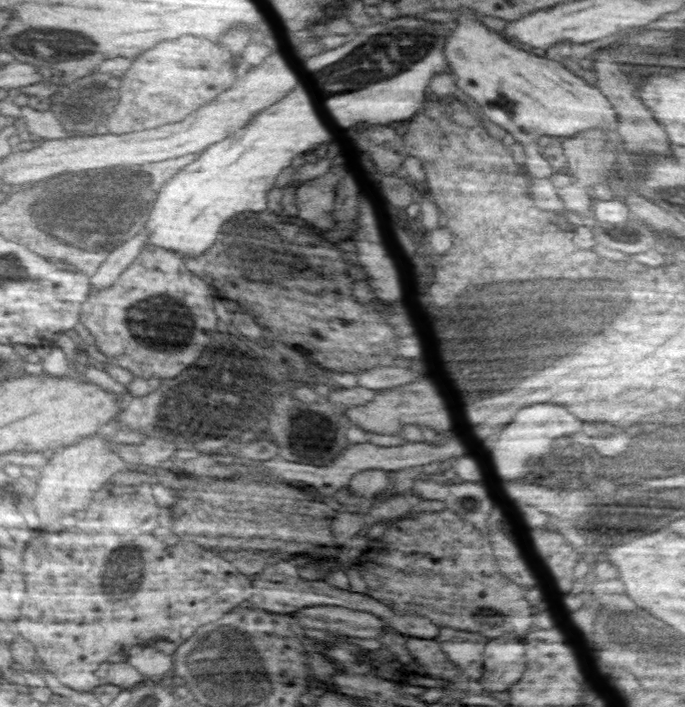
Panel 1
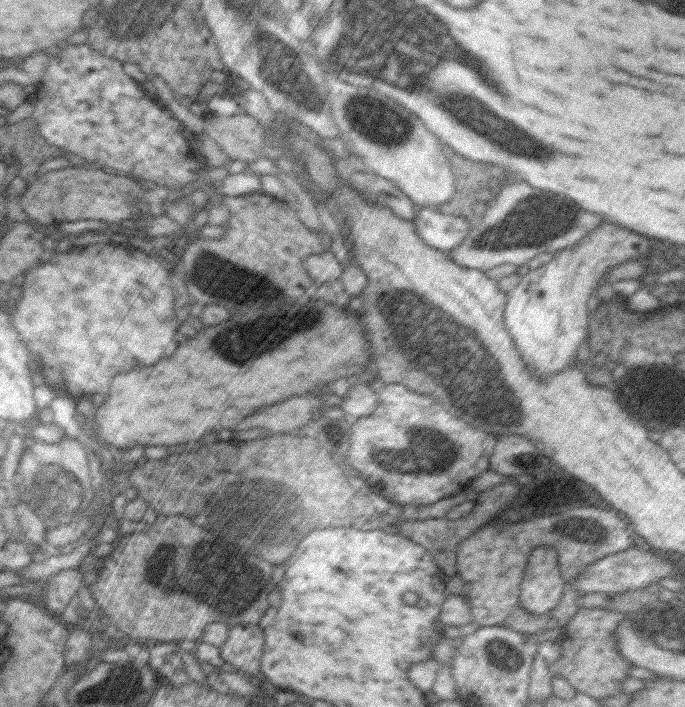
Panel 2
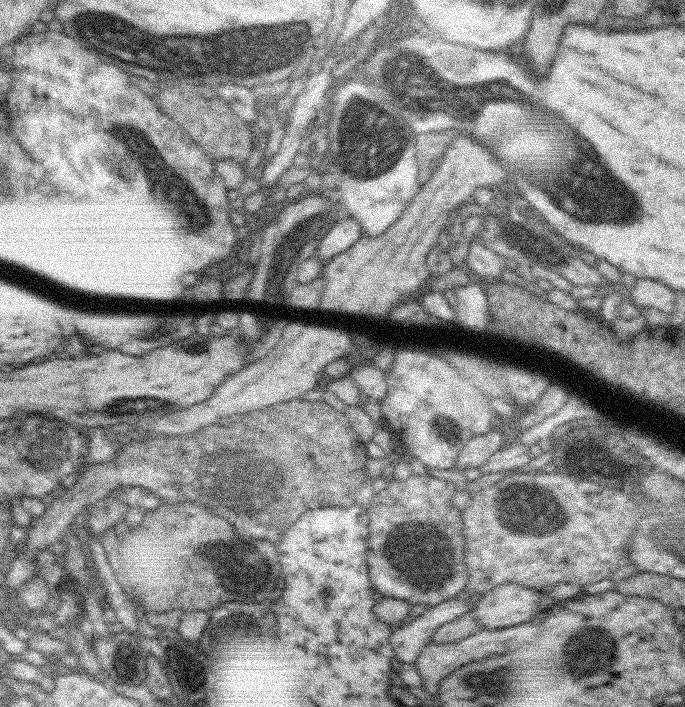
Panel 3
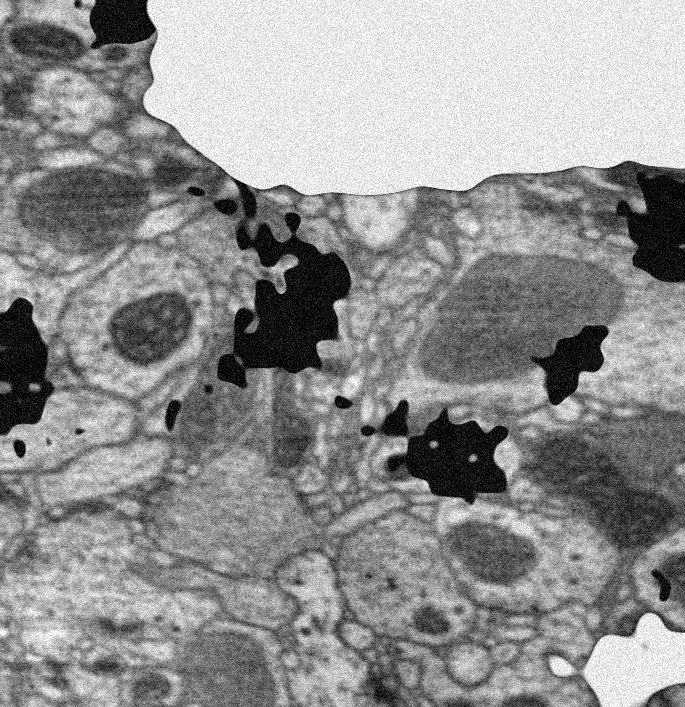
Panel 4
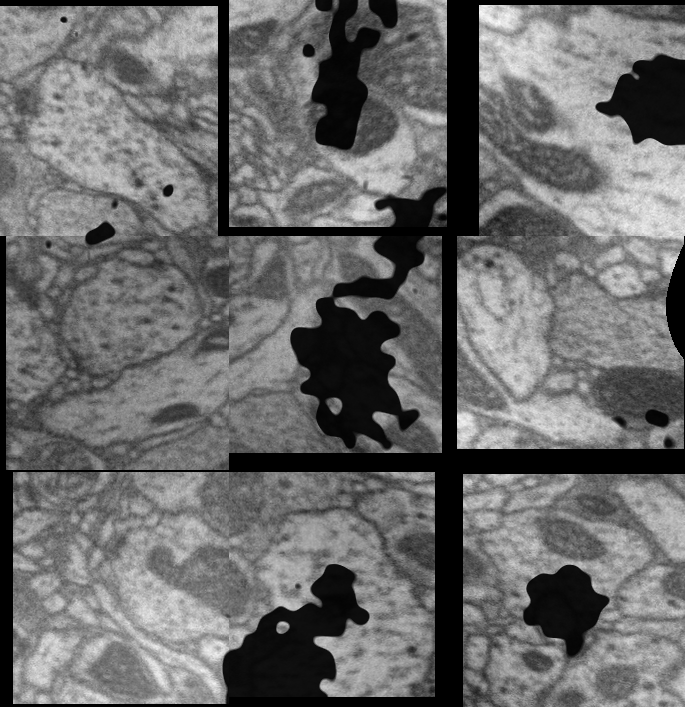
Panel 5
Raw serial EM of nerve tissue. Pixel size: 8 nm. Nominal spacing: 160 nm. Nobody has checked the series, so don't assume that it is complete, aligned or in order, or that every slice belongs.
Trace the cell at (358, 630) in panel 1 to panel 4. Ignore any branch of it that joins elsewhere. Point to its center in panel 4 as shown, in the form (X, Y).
(355, 634)

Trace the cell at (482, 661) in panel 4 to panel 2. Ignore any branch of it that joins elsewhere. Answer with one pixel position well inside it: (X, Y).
(542, 590)

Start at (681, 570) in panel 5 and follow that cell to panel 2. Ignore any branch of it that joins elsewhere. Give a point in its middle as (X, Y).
(626, 571)

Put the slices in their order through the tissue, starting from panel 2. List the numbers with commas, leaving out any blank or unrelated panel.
2, 5, 3, 4, 1

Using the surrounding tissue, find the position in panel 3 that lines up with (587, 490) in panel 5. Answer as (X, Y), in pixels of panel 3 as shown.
(573, 457)

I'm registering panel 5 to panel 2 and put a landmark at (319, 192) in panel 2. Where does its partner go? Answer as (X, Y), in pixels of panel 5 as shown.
(293, 187)

